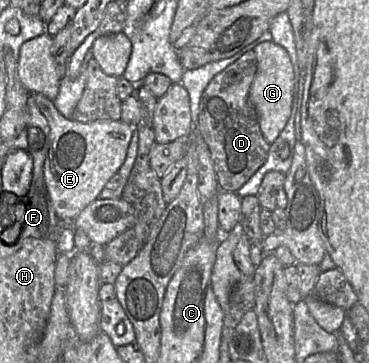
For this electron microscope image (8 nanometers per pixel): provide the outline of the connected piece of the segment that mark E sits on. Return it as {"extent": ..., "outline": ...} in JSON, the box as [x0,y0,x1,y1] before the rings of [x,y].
{"extent":[30,92,137,224],"outline":[[[30,92],[50,127],[50,148],[44,162],[44,179],[55,213],[64,224],[72,224],[77,215],[97,199],[108,180],[118,172],[123,164],[132,133],[137,125],[122,120],[97,120],[88,123],[65,118],[55,107],[53,101],[42,93]]]}

